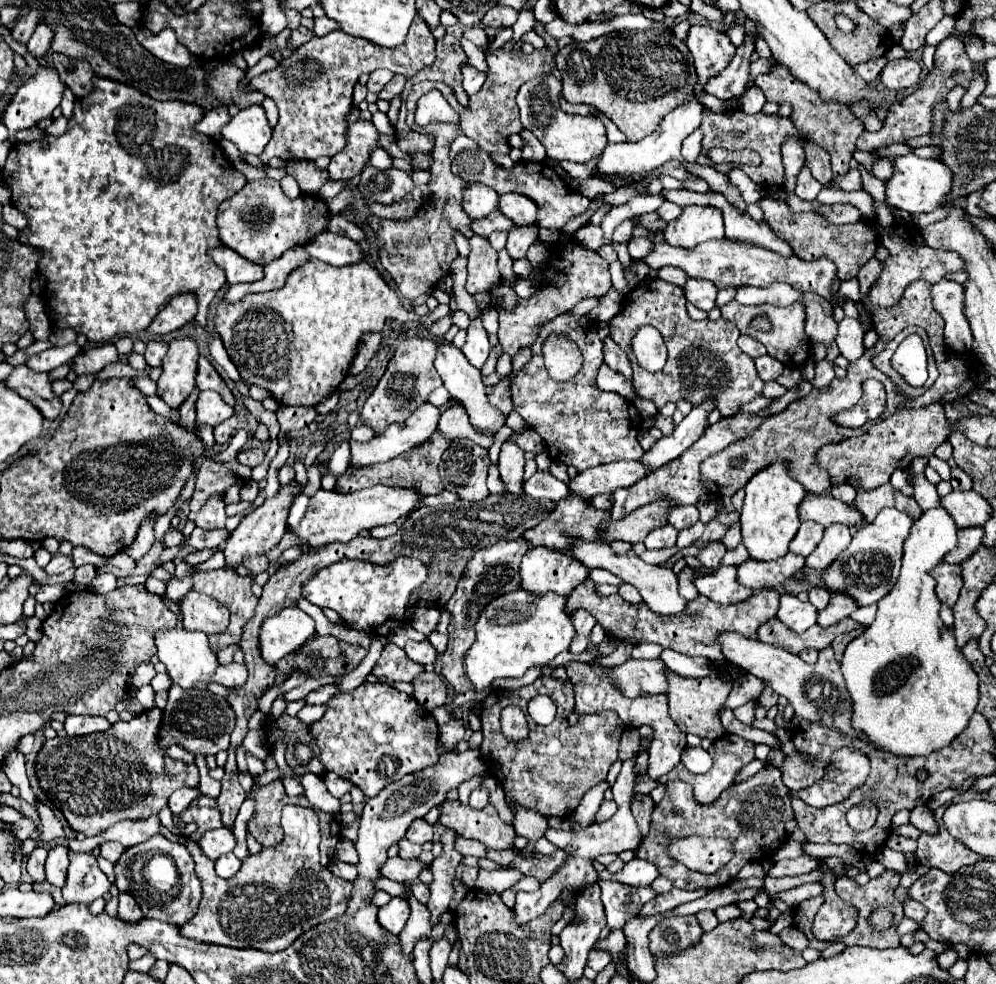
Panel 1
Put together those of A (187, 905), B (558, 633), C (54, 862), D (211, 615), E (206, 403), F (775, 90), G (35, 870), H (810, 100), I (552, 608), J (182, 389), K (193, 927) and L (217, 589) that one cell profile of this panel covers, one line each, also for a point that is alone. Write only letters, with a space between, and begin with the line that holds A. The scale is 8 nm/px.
A
B I
C
D
E
F H
G
J
K
L

